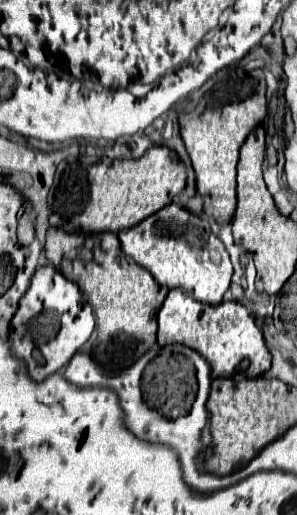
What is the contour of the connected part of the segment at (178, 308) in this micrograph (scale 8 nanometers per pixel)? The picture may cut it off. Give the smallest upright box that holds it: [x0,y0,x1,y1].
[157,288,271,378]

